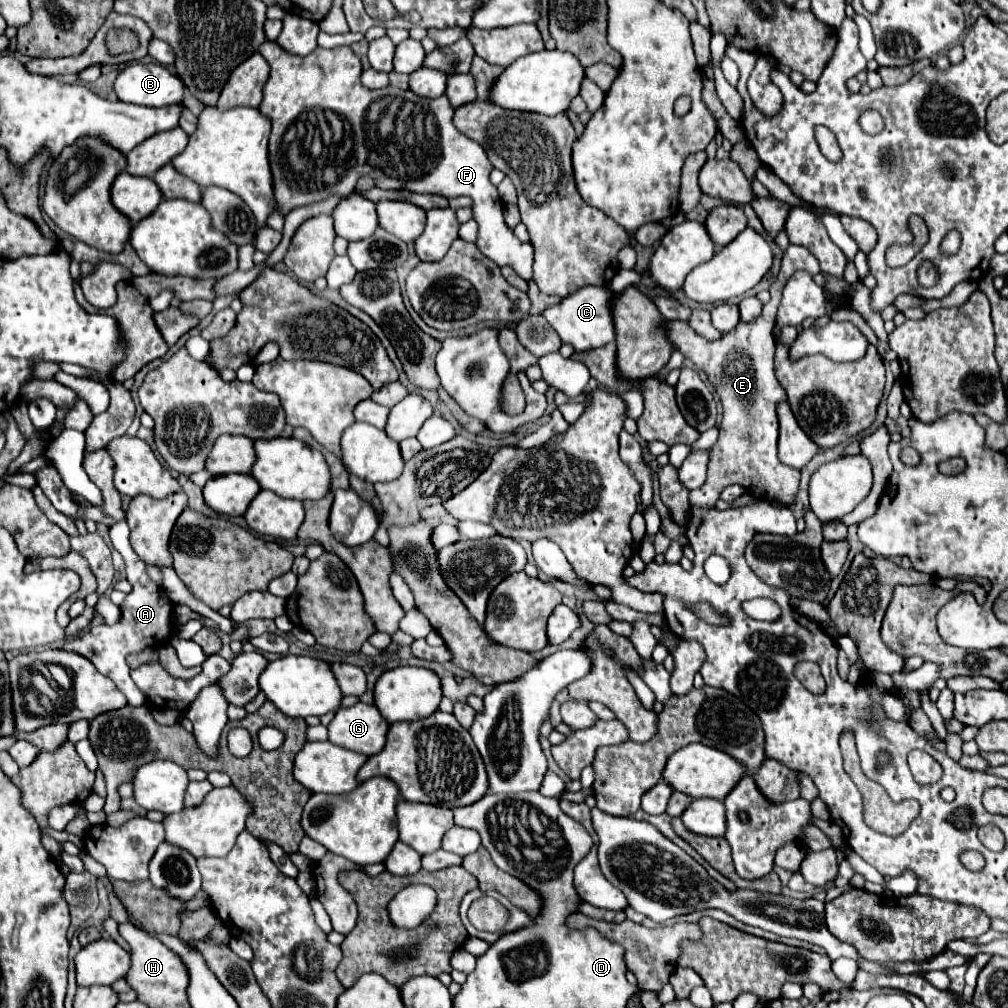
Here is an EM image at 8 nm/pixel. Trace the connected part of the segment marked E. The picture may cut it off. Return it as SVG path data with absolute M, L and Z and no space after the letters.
M790 244L784 252L780 272L770 286L772 300L764 304L762 314L752 322L740 322L732 332L724 334L720 340L708 342L698 336L688 324L682 322L666 322L668 340L674 350L680 350L686 358L690 358L696 368L704 370L710 378L710 384L716 388L722 402L722 422L718 442L710 448L708 476L704 486L690 492L690 504L700 508L716 506L718 492L728 484L740 484L748 490L750 496L778 504L792 504L800 484L800 470L784 466L778 460L778 414L776 408L782 400L786 400L786 392L780 388L774 376L774 320L776 310L782 298L782 288L786 280L796 272L806 270L810 274L818 274L820 266L814 254L810 254L802 246Z

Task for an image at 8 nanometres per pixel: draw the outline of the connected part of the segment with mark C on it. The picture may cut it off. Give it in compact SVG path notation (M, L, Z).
M586 286L578 292L560 300L560 304L550 306L542 312L548 324L558 332L564 344L570 344L574 352L588 352L596 346L614 342L614 328L610 320L610 298L614 292L608 286Z

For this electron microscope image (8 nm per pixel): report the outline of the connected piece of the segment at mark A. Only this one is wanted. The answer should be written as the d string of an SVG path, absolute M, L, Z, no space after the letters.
M118 520L110 528L110 540L112 540L114 548L124 556L124 560L126 560L126 578L132 584L132 592L126 596L124 604L120 606L120 612L122 612L120 622L114 624L114 626L106 626L106 624L94 626L84 636L78 636L74 640L66 640L62 648L78 652L78 654L86 656L88 660L92 660L92 664L98 668L98 672L112 678L112 682L126 696L130 706L142 706L146 702L146 698L130 678L130 668L126 664L126 656L132 654L132 652L140 652L146 646L160 648L162 644L166 644L170 640L174 602L168 598L168 594L164 592L162 586L158 586L156 582L152 582L146 576L144 562L138 558L138 554L130 546L130 528L128 528L126 520Z

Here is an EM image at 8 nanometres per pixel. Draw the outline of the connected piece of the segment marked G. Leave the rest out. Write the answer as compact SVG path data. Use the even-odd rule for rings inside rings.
M358 702L350 708L340 708L328 724L328 740L336 746L360 752L364 756L378 754L386 744L388 722L372 704Z

